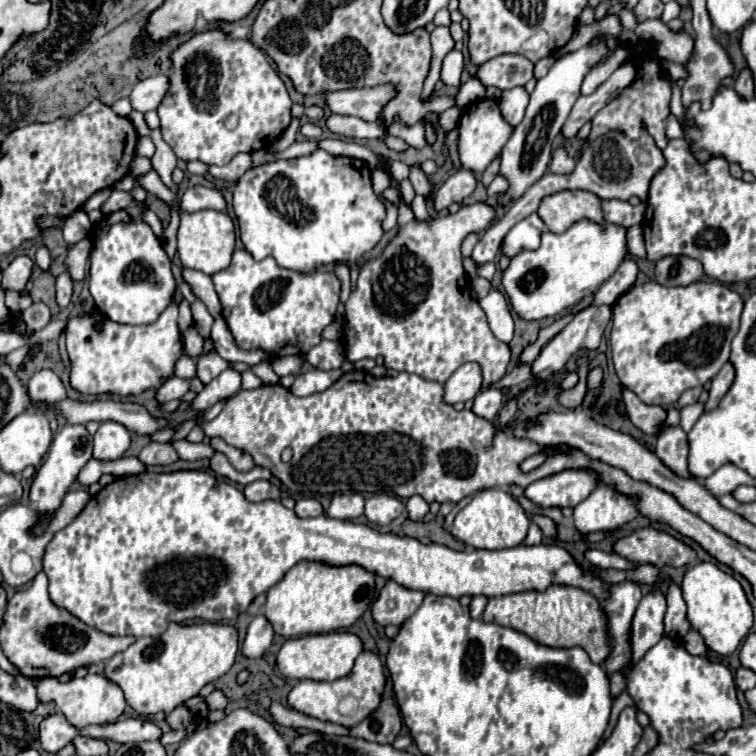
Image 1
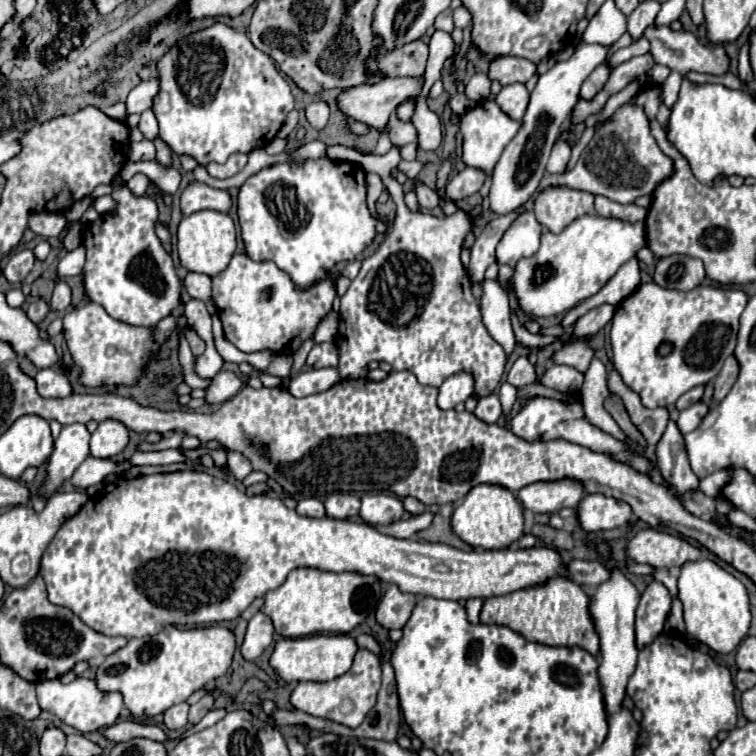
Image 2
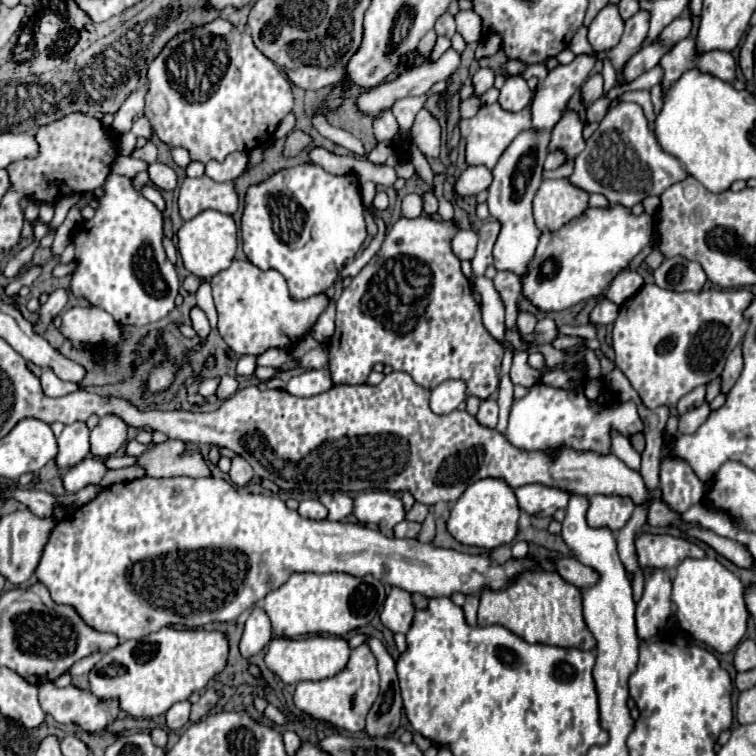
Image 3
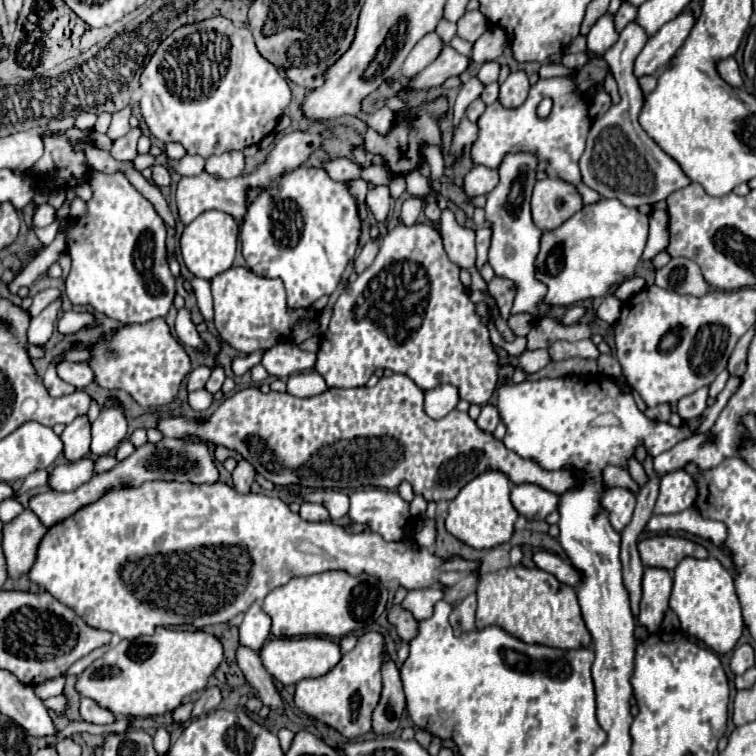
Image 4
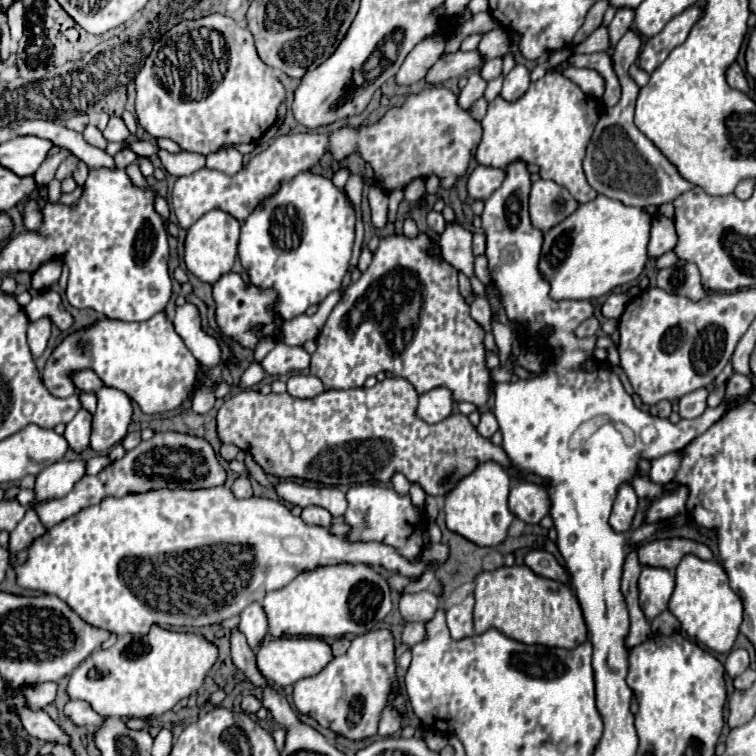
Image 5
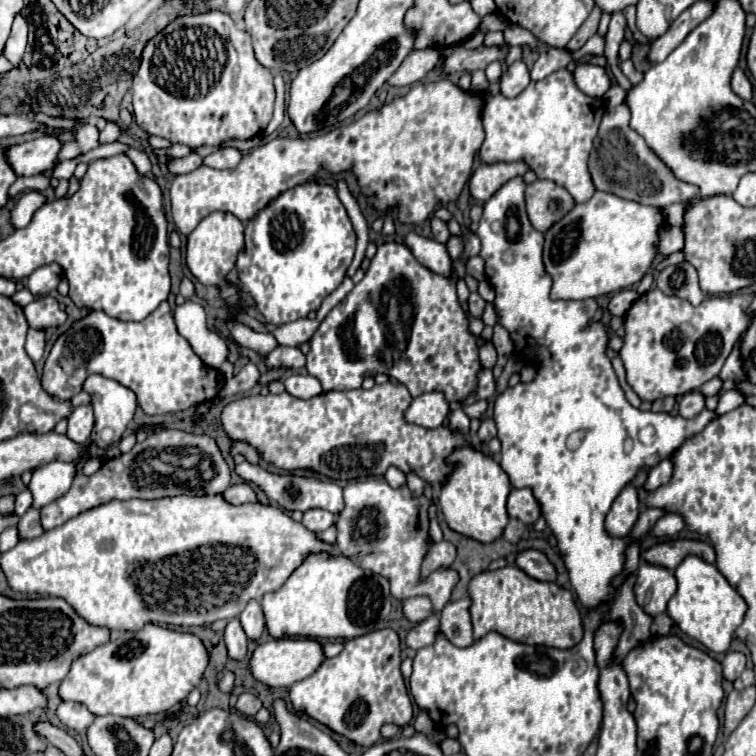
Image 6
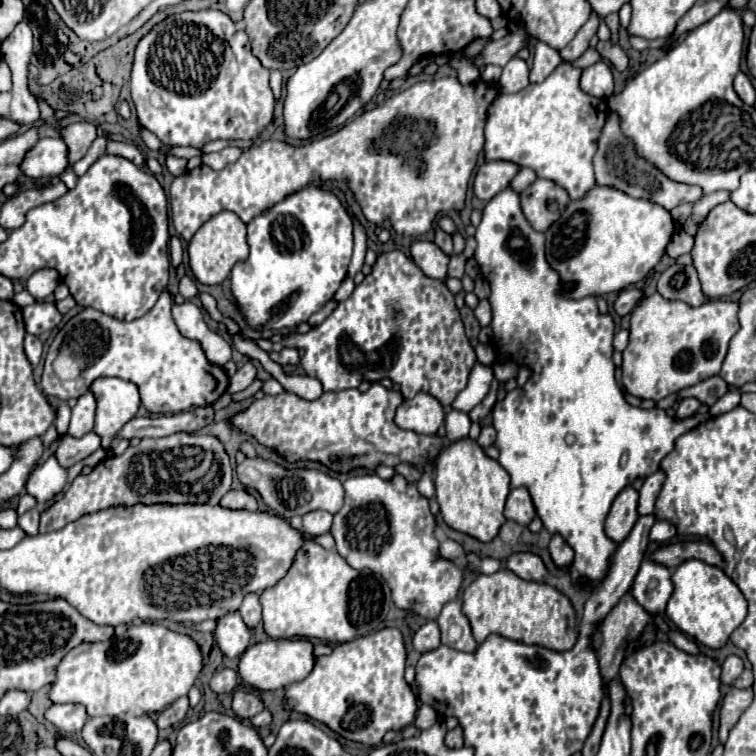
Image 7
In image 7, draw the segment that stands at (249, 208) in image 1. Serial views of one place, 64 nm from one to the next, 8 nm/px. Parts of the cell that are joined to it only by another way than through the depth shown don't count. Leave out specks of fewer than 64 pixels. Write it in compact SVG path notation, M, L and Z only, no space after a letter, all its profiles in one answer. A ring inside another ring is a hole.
M306 186L288 194L270 210L258 214L248 224L250 256L238 262L232 270L232 294L246 318L256 330L290 330L300 322L306 322L310 314L318 312L338 290L346 278L346 268L352 258L352 220L340 200L324 188Z

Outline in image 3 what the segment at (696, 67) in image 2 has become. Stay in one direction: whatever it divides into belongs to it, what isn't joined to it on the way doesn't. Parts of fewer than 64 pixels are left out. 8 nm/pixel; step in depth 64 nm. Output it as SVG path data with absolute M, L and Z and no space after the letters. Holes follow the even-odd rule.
M688 36L676 42L674 48L670 48L664 54L664 58L660 58L660 66L666 72L662 80L662 88L668 86L668 82L676 82L676 78L680 78L680 74L684 74L688 66L692 66L692 58L696 58L696 40ZM722 50L700 52L700 62L696 62L696 66L700 66L700 70L708 70L708 74L712 74L724 82L732 82L736 76L734 74L736 62L730 56L730 52L722 52Z

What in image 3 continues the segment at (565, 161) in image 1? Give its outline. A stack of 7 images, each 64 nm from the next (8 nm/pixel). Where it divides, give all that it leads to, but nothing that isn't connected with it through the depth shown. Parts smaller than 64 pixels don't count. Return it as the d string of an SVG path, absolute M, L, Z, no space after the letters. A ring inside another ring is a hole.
M554 150L554 152L550 152L548 154L548 158L546 158L546 162L544 162L544 168L546 170L556 170L556 168L560 168L562 164L566 162L566 154L564 154L564 150Z

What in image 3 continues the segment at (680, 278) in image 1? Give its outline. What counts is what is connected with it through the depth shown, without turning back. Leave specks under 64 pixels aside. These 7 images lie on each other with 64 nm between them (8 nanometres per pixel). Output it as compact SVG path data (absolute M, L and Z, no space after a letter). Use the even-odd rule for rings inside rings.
M674 256L666 258L660 268L654 270L654 282L664 290L700 292L704 288L706 274L698 262L684 256Z

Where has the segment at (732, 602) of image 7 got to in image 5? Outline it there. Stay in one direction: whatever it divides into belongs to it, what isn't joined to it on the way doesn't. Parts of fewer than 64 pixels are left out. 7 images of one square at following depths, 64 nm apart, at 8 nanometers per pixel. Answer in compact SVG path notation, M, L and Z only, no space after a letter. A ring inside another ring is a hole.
M684 556L676 568L676 588L670 596L670 612L680 620L682 630L712 652L730 652L742 624L742 600L730 588L728 574L714 560Z

